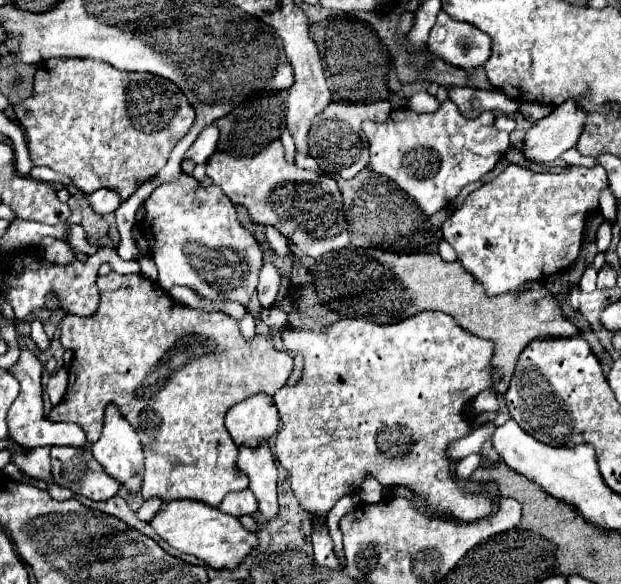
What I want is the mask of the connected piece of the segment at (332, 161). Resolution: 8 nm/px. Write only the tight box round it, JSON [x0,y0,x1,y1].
[309,100,391,178]

